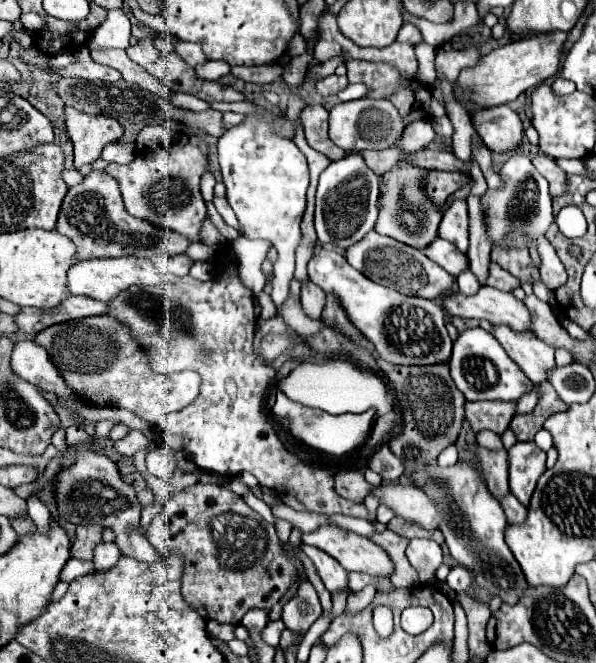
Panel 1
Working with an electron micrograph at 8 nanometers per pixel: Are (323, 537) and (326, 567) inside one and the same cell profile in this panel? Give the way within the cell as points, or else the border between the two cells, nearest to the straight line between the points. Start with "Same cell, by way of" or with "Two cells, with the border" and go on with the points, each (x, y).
Two cells, with the border (303, 543), (316, 546), (327, 552), (348, 573)

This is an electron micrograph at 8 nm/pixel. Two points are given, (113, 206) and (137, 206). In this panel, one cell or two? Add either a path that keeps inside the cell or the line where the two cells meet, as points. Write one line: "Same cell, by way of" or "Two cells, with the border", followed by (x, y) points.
Two cells, with the border (105, 171), (117, 181), (125, 208), (131, 216), (146, 220), (153, 226), (168, 228), (173, 232), (179, 233), (190, 243)

